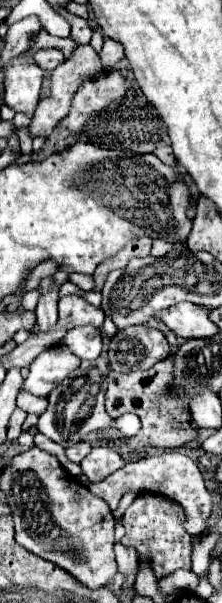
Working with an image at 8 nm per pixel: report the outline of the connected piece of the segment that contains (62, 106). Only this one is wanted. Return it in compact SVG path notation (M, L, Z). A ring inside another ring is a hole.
M87 44L87 46L77 46L71 54L71 58L67 58L63 64L59 64L51 76L49 76L49 94L43 96L39 100L39 106L37 106L37 112L29 124L29 136L31 138L37 138L37 136L43 136L43 138L49 138L49 134L53 132L53 128L57 126L57 120L67 114L69 106L71 106L71 96L75 94L77 86L79 86L79 78L83 74L95 74L97 70L103 70L101 66L101 60L99 60L99 54Z

